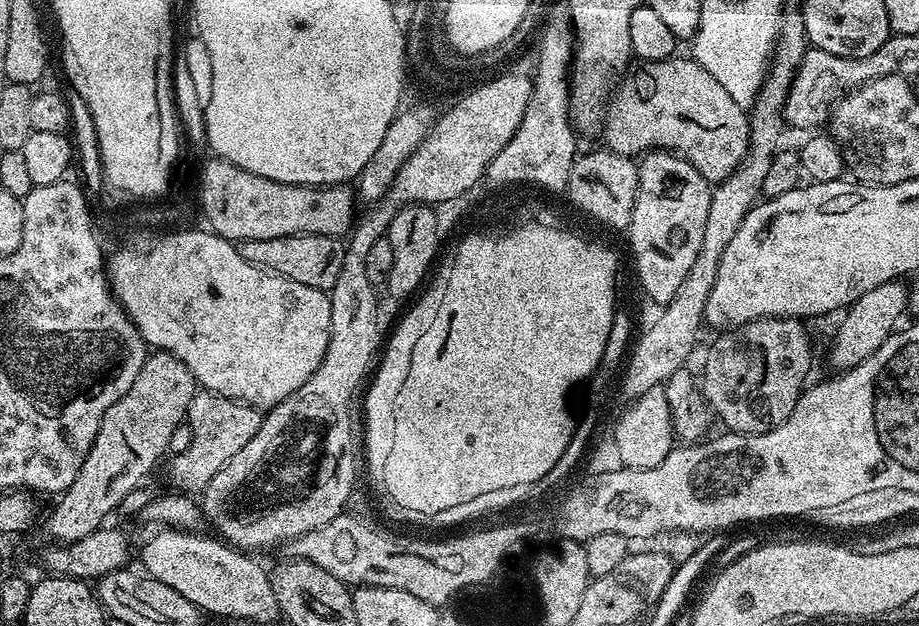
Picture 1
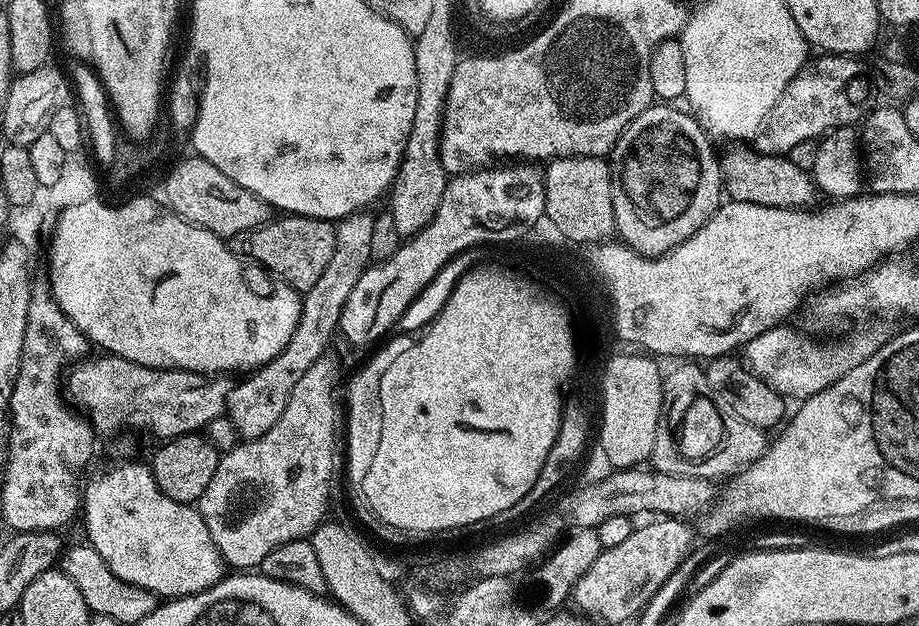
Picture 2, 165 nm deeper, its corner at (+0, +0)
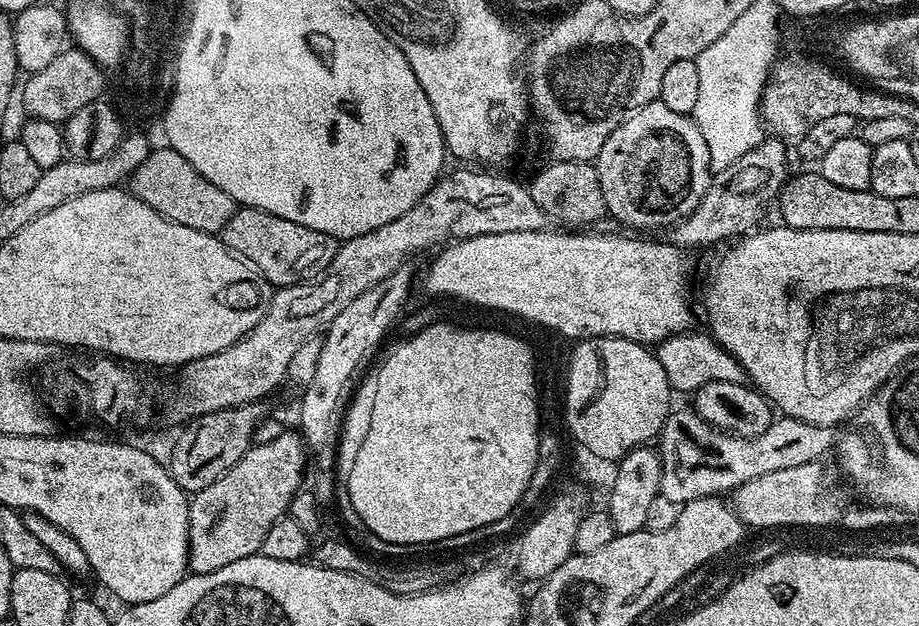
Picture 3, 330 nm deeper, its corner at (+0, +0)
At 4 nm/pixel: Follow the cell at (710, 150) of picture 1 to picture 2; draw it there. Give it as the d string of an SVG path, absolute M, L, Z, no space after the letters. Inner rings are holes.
M732 146L725 156L719 157L722 188L728 200L738 202L754 202L758 206L774 206L775 208L803 208L817 203L818 189L809 173L803 168L794 166L787 156L763 156L752 146Z

